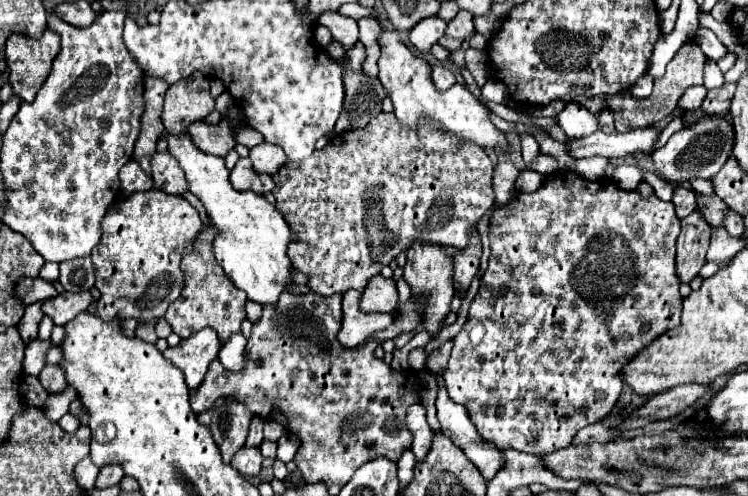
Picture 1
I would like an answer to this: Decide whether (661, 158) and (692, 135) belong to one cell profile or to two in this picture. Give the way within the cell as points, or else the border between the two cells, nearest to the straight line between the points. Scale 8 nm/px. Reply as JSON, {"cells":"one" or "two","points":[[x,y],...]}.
{"cells":"one","points":[[669,151]]}

